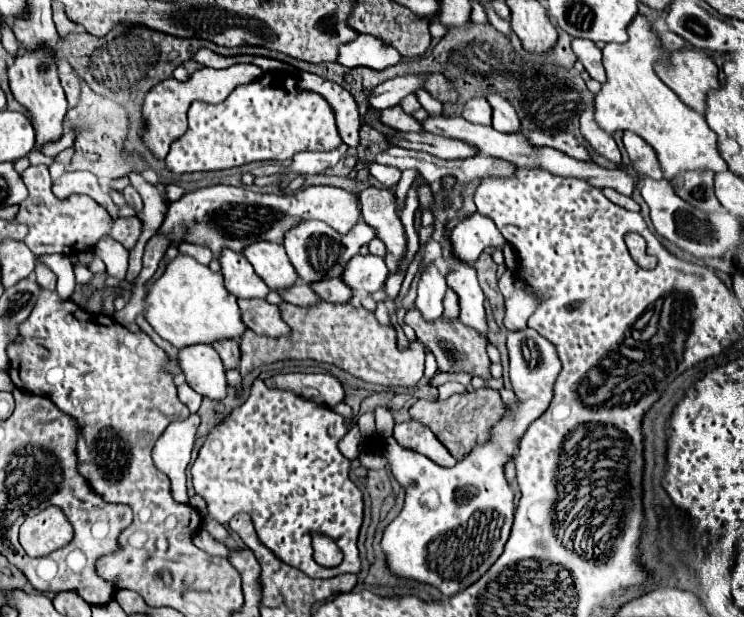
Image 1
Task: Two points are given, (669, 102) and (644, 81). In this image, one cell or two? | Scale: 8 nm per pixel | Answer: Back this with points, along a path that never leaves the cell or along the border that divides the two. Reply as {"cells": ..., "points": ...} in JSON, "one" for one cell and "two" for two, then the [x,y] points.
{"cells":"one","points":[[654,93]]}

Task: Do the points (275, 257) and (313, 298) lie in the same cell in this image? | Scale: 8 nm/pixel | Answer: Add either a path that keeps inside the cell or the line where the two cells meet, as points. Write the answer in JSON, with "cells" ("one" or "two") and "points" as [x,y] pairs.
{"cells":"two","points":[[280,293],[281,291],[289,290],[291,287],[293,287],[293,285],[295,285],[295,283],[298,283],[300,280]]}

